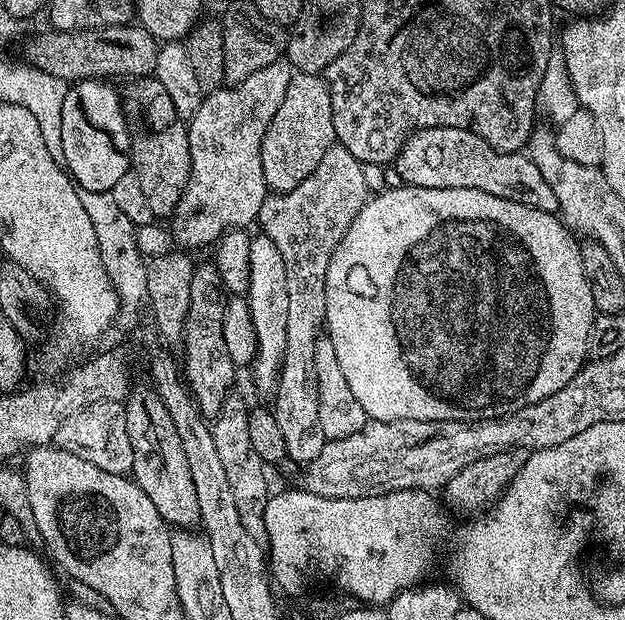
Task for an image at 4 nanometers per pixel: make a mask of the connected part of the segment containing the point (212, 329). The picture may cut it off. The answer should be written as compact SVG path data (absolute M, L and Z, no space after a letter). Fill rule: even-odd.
M214 262L199 263L189 285L189 313L185 317L185 329L181 340L183 355L181 371L185 376L187 390L191 392L196 406L205 417L215 417L222 409L227 396L232 394L237 368L229 349L225 349L223 332L223 308L225 292L219 282Z

